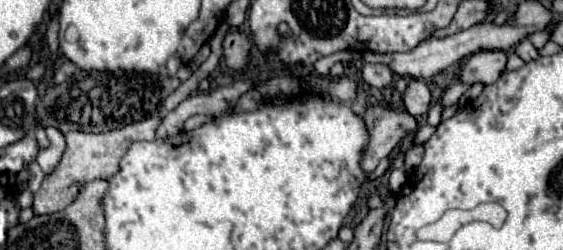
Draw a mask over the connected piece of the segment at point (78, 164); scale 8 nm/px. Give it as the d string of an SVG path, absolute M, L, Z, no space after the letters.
M147 117L139 123L131 123L127 127L107 131L107 133L69 131L65 135L67 149L63 153L59 167L49 177L43 179L41 189L35 193L35 199L39 199L33 203L35 211L43 211L43 213L61 211L77 199L79 191L85 187L87 181L107 179L111 175L115 175L115 171L119 171L119 163L121 163L123 155L129 151L133 141L155 141L155 131L157 131L159 123L161 123L161 117Z

